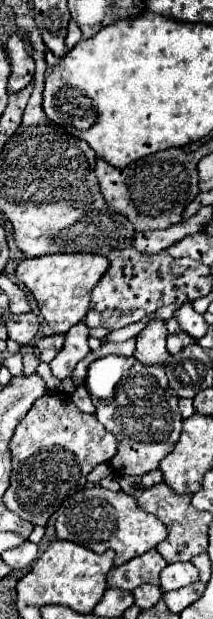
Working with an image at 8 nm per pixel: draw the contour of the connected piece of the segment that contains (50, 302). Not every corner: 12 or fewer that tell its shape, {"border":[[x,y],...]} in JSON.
{"border":[[92,253],[24,259],[16,277],[56,333],[80,323],[110,261]]}

